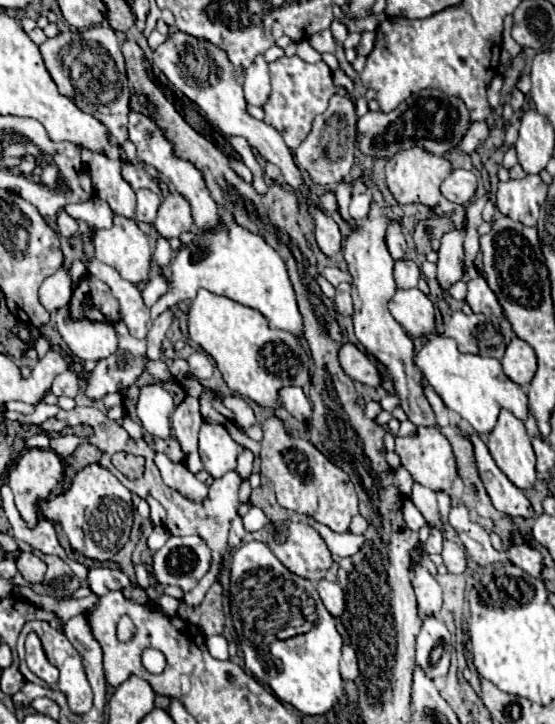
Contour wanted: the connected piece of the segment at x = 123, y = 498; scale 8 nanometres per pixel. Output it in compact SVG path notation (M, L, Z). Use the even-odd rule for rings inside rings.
M90 464L74 476L66 494L54 496L42 504L42 514L48 520L58 520L62 524L74 552L104 562L112 560L112 556L128 542L132 530L132 494L112 472L100 464Z

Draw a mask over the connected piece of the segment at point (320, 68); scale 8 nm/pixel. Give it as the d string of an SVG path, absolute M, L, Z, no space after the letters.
M282 56L276 62L270 62L270 80L272 80L272 92L264 104L264 122L274 126L286 146L290 150L296 150L300 142L308 136L312 128L314 116L322 114L328 108L328 100L334 94L334 84L332 84L332 70L320 60L316 64L304 62L298 56Z

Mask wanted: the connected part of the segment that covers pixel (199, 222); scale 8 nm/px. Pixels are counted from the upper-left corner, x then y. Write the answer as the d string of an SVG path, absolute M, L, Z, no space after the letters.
M130 112L130 124L128 124L128 134L130 134L130 140L134 142L136 150L138 150L138 158L150 166L154 166L162 178L166 182L172 182L172 188L176 192L180 192L182 196L186 196L186 200L190 202L192 206L192 218L194 218L194 224L198 230L208 230L212 228L216 222L218 222L218 214L216 214L216 202L212 200L208 188L206 188L206 182L204 182L204 176L202 172L188 160L180 158L174 154L174 144L166 138L166 134L162 132L162 128L148 116L144 114L138 114L138 112Z

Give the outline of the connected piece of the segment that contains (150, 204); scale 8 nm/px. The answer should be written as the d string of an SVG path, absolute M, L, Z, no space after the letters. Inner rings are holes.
M136 190L136 198L138 198L138 204L136 204L136 216L134 220L138 222L154 222L156 220L156 212L158 212L158 206L160 206L160 198L152 192L152 190Z

